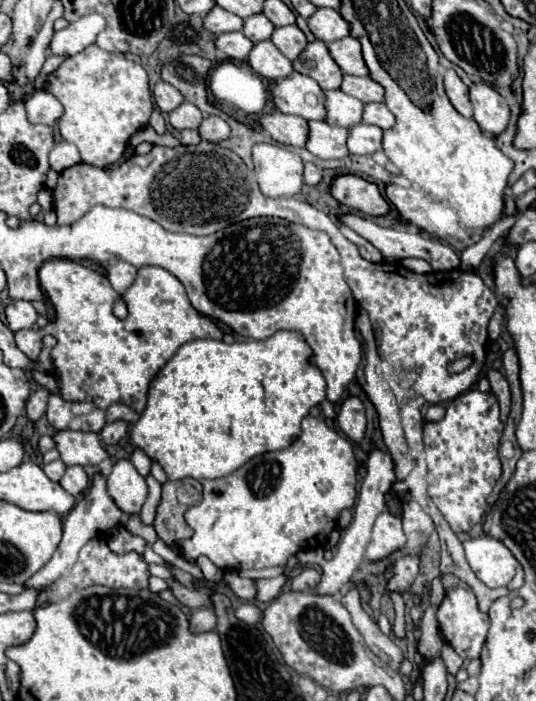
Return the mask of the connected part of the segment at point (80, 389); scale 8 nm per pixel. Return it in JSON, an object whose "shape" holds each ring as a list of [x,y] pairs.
{"shape":[[[54,258],[44,262],[44,266],[38,272],[40,288],[48,296],[48,300],[54,306],[54,320],[48,322],[40,330],[18,330],[16,332],[16,344],[18,348],[30,358],[38,360],[38,354],[42,350],[42,338],[46,334],[56,336],[58,344],[52,350],[52,374],[60,386],[60,396],[68,402],[92,402],[100,410],[108,410],[110,404],[126,404],[134,408],[136,412],[142,412],[146,406],[146,394],[152,378],[160,372],[160,368],[174,356],[174,352],[198,338],[212,338],[212,340],[222,340],[222,330],[210,320],[208,316],[198,314],[192,304],[188,302],[186,290],[180,284],[176,276],[172,276],[168,270],[158,268],[158,266],[142,266],[138,270],[138,276],[134,284],[122,294],[128,306],[128,318],[118,320],[112,314],[112,304],[118,298],[116,290],[110,286],[108,278],[94,272],[92,268],[86,268],[74,260],[66,258]]]}

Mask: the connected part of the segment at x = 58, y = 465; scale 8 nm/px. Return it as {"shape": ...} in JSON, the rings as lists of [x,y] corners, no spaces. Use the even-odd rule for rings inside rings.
{"shape":[[[54,460],[54,462],[50,462],[50,464],[46,464],[44,468],[44,474],[50,478],[50,480],[60,480],[62,478],[62,474],[64,474],[64,470],[66,470],[66,464],[62,462],[62,460]]]}

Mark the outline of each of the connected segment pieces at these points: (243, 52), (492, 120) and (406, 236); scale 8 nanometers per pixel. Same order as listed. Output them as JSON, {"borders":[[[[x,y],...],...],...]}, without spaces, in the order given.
{"borders":[[[[224,32],[216,36],[216,48],[230,60],[246,60],[254,42],[248,40],[242,32]]],[[[472,84],[470,102],[474,106],[474,120],[480,124],[482,130],[496,136],[506,128],[510,120],[510,108],[490,84]]],[[[350,212],[348,214],[338,214],[338,220],[344,226],[352,228],[362,238],[366,238],[374,248],[378,248],[384,262],[398,262],[402,258],[424,258],[432,266],[434,272],[450,272],[450,270],[456,270],[460,266],[460,256],[450,246],[440,244],[440,242],[436,242],[436,240],[432,240],[428,236],[424,238],[424,236],[420,236],[418,232],[414,232],[410,228],[404,228],[404,226],[400,226],[400,228],[382,228],[372,220],[362,218],[358,214],[350,214]]]]}

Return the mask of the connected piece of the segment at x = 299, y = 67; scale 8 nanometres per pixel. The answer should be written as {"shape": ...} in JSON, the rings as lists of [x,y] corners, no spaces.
{"shape":[[[322,40],[310,42],[304,52],[292,62],[292,66],[296,72],[314,78],[322,90],[336,90],[342,82],[342,72],[330,58],[328,46]]]}

